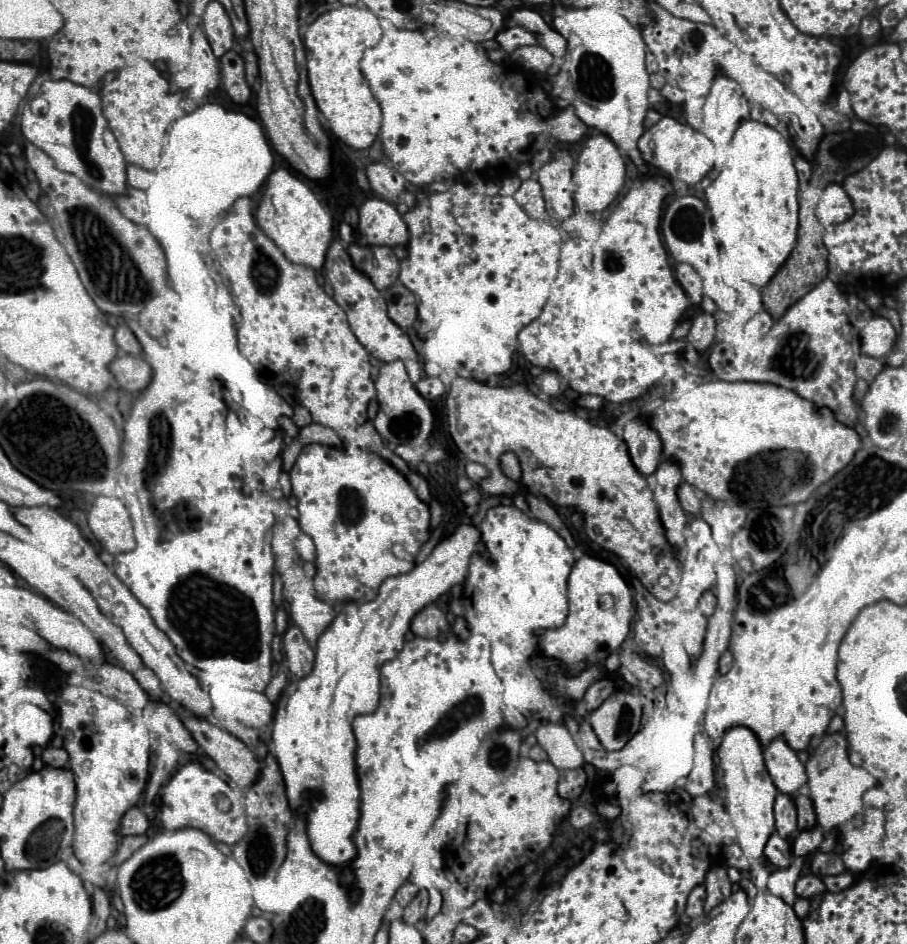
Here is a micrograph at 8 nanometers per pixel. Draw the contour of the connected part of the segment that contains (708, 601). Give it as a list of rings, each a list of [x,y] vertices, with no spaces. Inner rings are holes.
[[[713,591],[703,593],[703,597],[701,597],[701,601],[699,601],[697,607],[699,607],[699,611],[701,611],[705,617],[711,617],[713,611],[715,611],[715,607],[717,607],[717,597],[715,597],[715,593],[713,593]]]

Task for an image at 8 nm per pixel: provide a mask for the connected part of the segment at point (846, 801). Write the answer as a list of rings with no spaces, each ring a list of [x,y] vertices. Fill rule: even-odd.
[[[841,733],[825,735],[821,745],[815,749],[815,753],[805,763],[807,777],[809,777],[809,789],[811,789],[811,801],[815,805],[817,813],[817,827],[811,831],[801,831],[793,841],[793,855],[809,855],[819,849],[823,835],[831,831],[833,827],[845,823],[853,815],[863,811],[863,793],[877,785],[877,779],[869,775],[865,769],[851,765],[847,757],[847,741]]]

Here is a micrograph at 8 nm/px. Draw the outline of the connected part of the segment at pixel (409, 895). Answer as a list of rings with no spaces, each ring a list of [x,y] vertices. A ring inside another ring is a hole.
[[[405,883],[405,885],[401,885],[401,887],[399,887],[399,891],[397,891],[395,899],[399,901],[399,905],[401,905],[401,907],[405,907],[405,905],[407,905],[415,895],[417,895],[417,891],[419,891],[419,889],[417,889],[413,883]]]

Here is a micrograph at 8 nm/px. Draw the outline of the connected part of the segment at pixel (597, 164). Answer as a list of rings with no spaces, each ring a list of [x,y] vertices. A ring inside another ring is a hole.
[[[591,135],[583,141],[575,171],[573,171],[573,183],[575,183],[575,205],[587,213],[597,213],[607,209],[617,193],[621,191],[625,183],[625,161],[619,155],[619,149],[609,141],[605,135]]]

